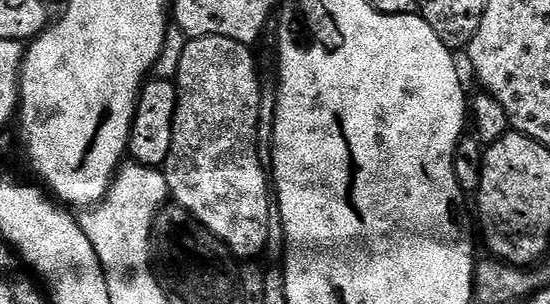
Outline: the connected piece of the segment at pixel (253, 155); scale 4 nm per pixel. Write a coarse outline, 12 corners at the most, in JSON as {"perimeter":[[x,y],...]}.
{"perimeter":[[183,45],[170,199],[264,255],[273,192],[248,45]]}

